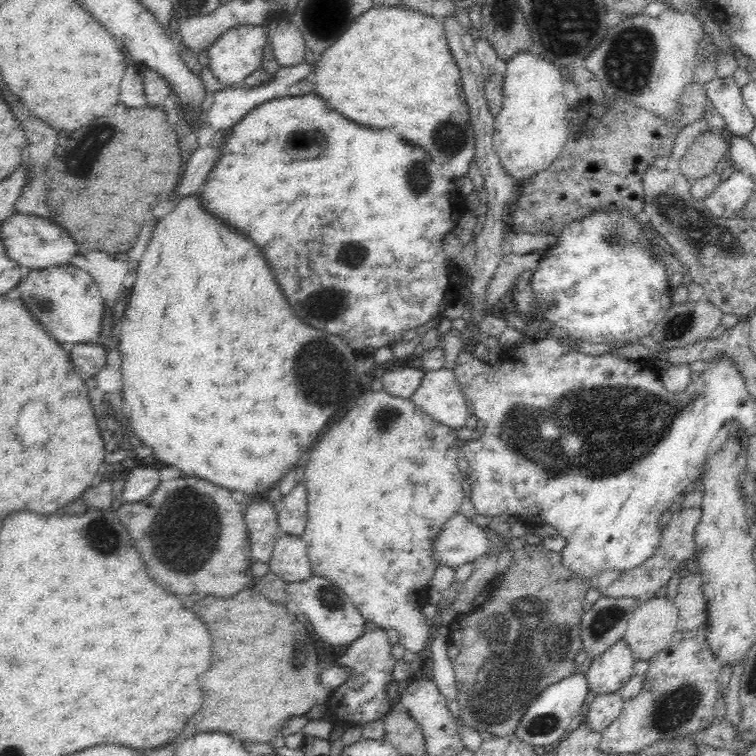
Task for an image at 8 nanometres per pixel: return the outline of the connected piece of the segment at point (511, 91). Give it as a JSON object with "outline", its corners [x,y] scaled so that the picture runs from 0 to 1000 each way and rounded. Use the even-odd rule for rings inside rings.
{"outline":[[[685,66],[675,79],[672,79],[669,85],[669,94],[667,97],[667,106],[665,108],[665,135],[664,143],[661,143],[661,148],[653,152],[653,202],[659,205],[661,212],[661,220],[664,224],[672,229],[677,237],[680,237],[684,242],[690,242],[696,237],[702,235],[706,230],[716,228],[717,225],[725,224],[728,217],[733,216],[735,208],[742,204],[742,200],[747,196],[749,188],[753,187],[753,164],[749,161],[749,151],[753,146],[750,140],[750,134],[747,132],[746,124],[746,106],[743,106],[743,97],[741,90],[735,89],[729,82],[725,82],[717,78],[714,74],[705,71],[704,69]]]}

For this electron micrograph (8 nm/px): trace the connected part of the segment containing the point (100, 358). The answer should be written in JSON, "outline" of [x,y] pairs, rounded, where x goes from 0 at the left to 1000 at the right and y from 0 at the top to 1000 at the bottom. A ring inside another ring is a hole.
{"outline":[[[124,452],[103,454],[91,463],[91,472],[108,503],[124,499],[140,481],[140,462]]]}

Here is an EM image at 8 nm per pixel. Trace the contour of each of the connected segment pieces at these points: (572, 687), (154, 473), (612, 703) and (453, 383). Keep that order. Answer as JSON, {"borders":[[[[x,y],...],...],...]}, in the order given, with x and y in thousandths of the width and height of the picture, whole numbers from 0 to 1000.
{"borders":[[[[772,889],[757,892],[754,897],[746,897],[743,902],[725,907],[698,935],[680,971],[701,985],[728,989],[731,981],[742,979],[753,970],[754,959],[766,946],[767,937],[772,934],[772,923],[778,915],[779,910]]],[[[180,616],[167,628],[159,663],[167,665],[189,663],[212,639],[212,628],[206,616]]],[[[816,915],[791,918],[779,934],[775,948],[775,962],[788,970],[799,970],[820,947],[824,939],[825,926]]],[[[597,488],[563,491],[542,528],[574,556],[595,566],[615,563],[622,549],[622,536]]]]}

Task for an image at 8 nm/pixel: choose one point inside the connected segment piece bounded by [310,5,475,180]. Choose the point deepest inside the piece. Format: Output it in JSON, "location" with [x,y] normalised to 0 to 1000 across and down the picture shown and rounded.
{"location":[519,87]}

